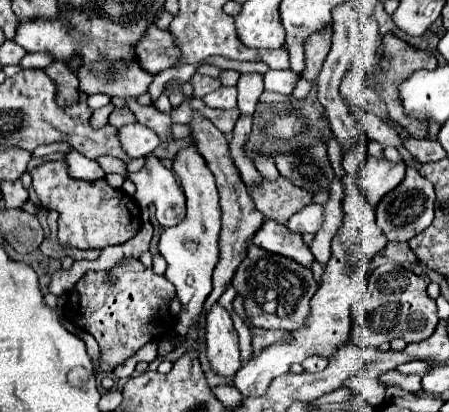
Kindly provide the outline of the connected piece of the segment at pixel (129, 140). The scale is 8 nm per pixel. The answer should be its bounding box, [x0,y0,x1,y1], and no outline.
[118,123,160,157]

